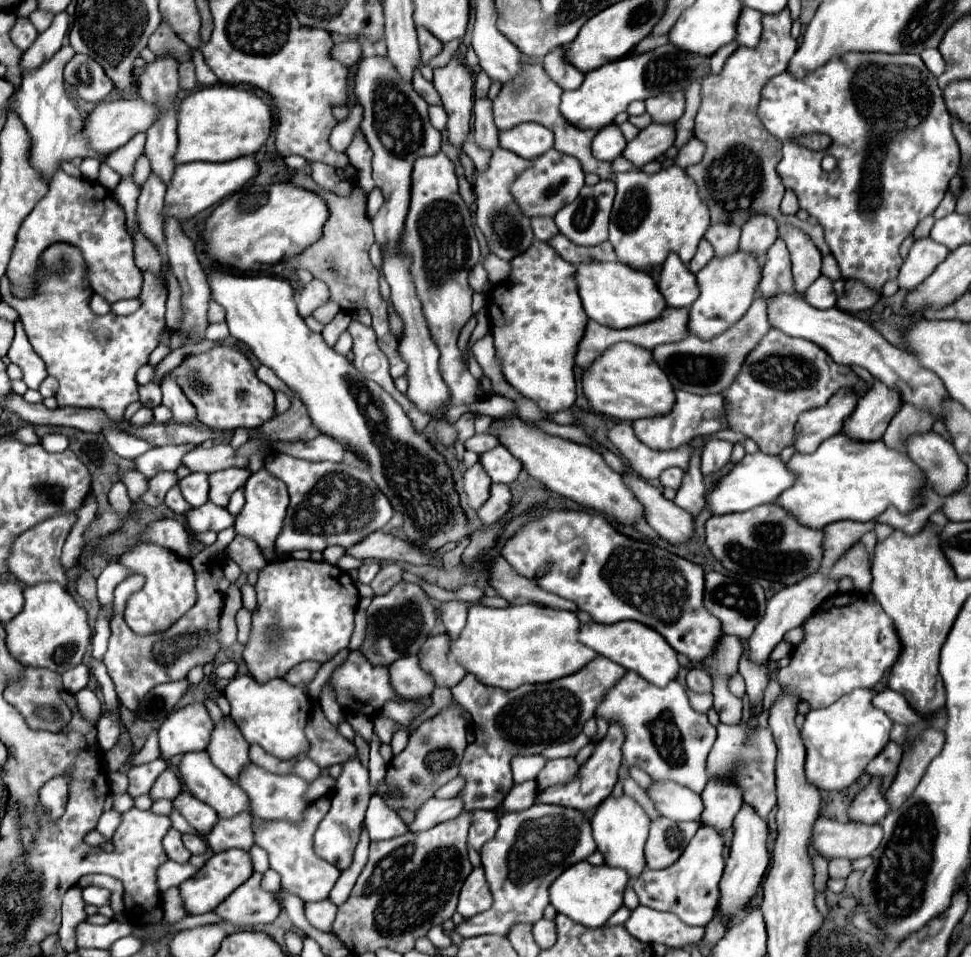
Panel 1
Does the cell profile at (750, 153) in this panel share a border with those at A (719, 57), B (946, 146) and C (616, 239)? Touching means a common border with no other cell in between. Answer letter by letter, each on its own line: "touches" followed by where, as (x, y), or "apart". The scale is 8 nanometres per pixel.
A: touches (723, 63)
B: touches (769, 131)
C: touches (699, 193)

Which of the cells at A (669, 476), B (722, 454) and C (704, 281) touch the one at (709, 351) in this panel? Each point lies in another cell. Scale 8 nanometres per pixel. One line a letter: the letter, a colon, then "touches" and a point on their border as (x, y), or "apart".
A: apart
B: apart
C: touches (728, 326)

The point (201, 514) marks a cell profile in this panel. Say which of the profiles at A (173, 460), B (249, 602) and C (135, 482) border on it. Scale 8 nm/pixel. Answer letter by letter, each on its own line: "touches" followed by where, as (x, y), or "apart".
A: apart
B: apart
C: apart

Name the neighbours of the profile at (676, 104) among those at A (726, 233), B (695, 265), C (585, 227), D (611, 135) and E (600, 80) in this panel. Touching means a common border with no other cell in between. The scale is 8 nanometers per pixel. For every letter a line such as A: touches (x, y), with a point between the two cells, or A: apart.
A: apart
B: apart
C: apart
D: apart
E: touches (664, 93)

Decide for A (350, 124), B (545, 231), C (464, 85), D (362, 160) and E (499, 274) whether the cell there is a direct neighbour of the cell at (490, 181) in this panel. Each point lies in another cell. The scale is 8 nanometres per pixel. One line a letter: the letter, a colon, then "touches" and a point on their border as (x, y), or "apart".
A: apart
B: touches (532, 228)
C: apart
D: apart
E: touches (499, 257)

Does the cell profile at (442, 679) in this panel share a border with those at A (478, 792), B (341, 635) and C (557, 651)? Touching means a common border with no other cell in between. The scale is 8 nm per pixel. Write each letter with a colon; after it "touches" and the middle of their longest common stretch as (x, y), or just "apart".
A: touches (459, 681)
B: apart
C: touches (455, 659)

